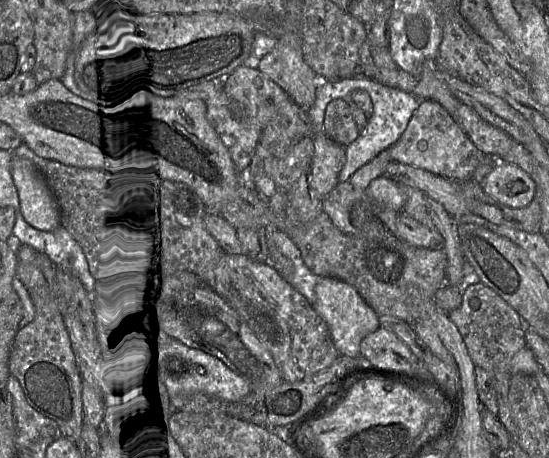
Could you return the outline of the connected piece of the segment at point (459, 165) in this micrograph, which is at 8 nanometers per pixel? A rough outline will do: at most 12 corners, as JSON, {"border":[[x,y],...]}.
{"border":[[420,100],[392,161],[455,181],[487,158],[436,101]]}

